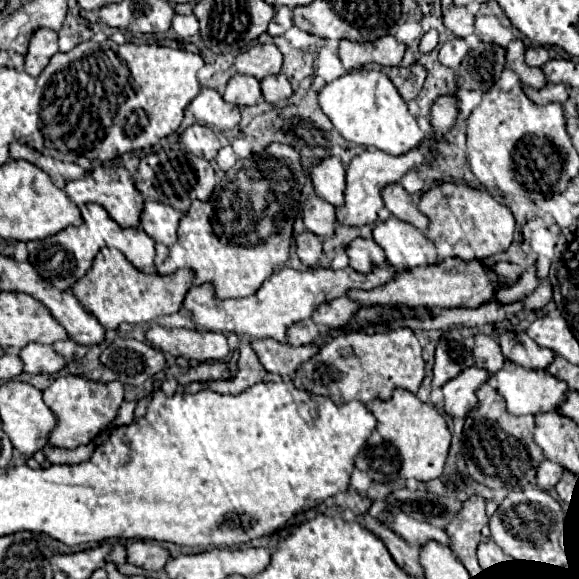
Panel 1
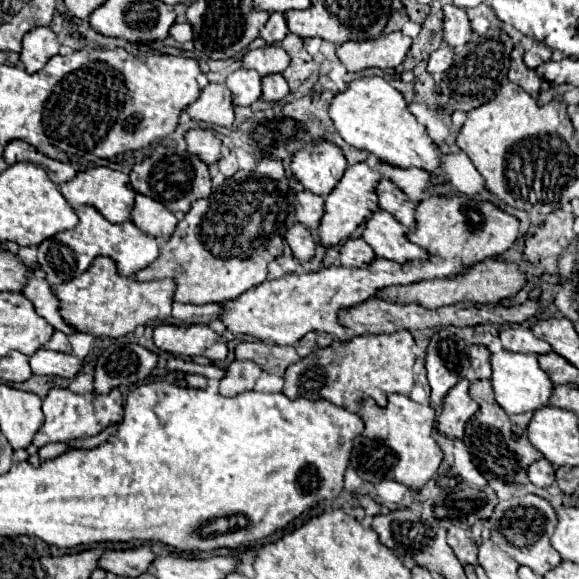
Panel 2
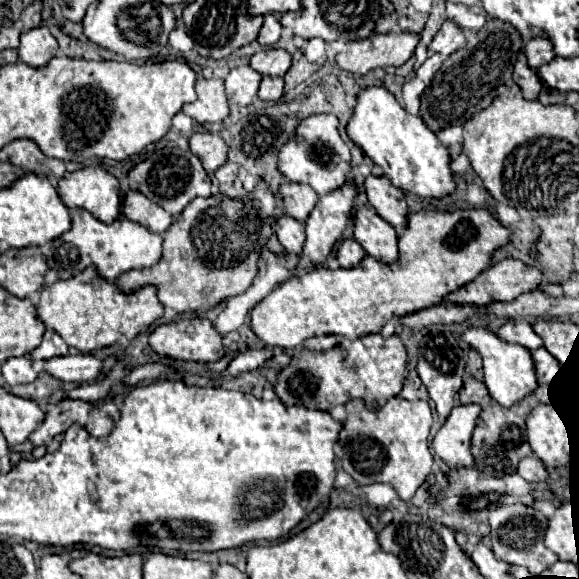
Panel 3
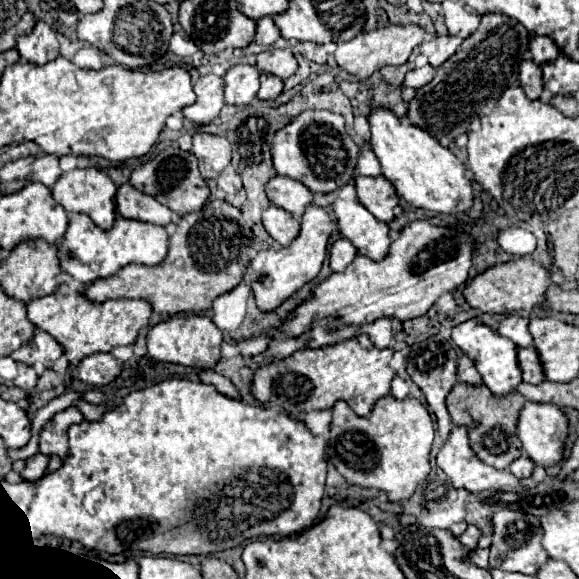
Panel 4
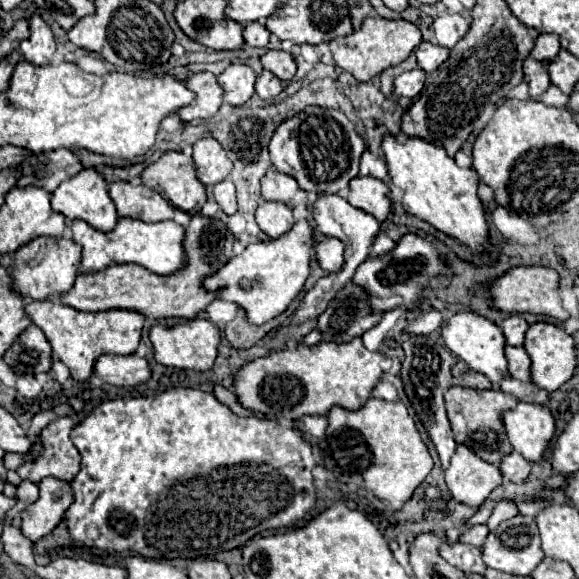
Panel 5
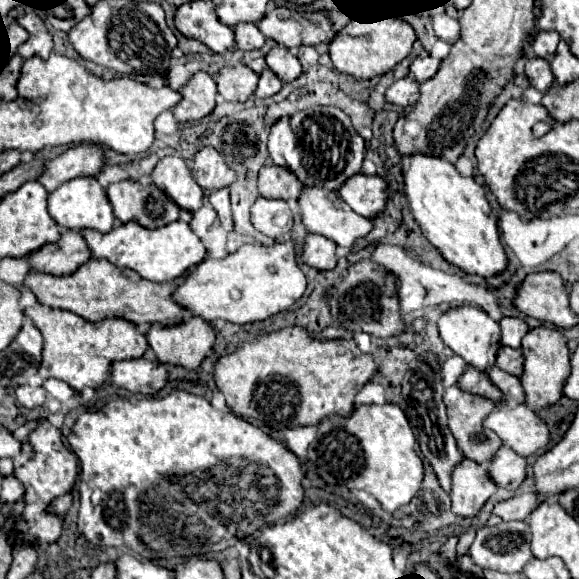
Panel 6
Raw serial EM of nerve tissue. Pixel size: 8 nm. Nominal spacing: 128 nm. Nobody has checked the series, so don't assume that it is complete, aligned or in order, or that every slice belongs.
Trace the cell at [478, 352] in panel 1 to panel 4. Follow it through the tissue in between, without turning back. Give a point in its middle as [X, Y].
[467, 372]

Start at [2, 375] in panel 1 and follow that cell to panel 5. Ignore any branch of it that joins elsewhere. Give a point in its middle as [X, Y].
[28, 386]

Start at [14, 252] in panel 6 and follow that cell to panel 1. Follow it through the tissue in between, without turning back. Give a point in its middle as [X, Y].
[24, 204]

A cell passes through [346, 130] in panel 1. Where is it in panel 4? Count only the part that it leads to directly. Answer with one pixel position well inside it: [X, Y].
[428, 176]

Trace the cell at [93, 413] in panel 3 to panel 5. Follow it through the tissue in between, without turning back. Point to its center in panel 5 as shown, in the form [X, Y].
[58, 461]

